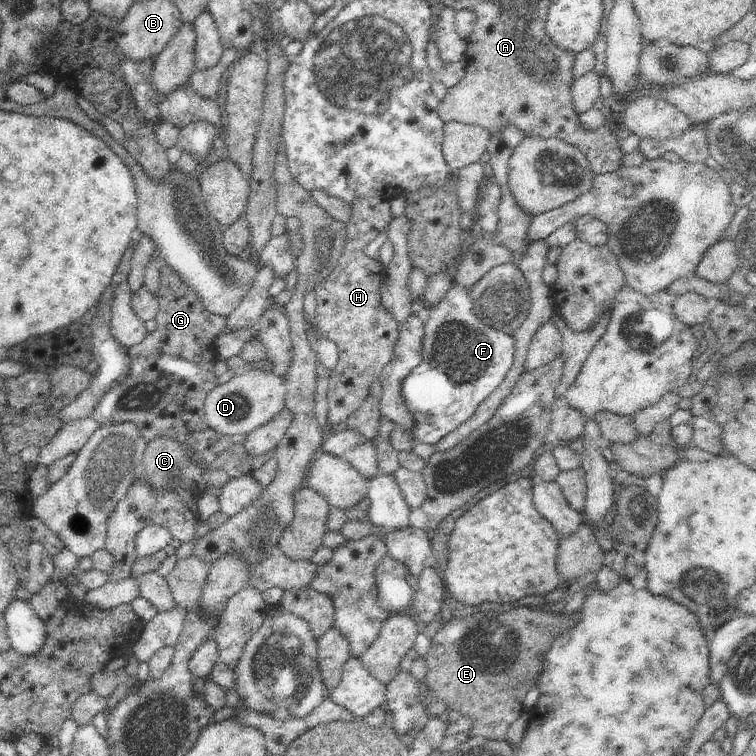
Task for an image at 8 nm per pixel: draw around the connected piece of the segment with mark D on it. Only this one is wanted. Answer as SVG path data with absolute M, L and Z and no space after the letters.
M254 369L221 381L206 396L203 419L208 427L222 433L226 439L234 434L249 435L255 428L272 420L285 407L287 382L274 372Z

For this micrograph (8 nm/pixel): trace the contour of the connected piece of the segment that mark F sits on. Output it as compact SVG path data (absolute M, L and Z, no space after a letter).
M455 285L434 308L424 314L423 359L404 379L401 388L406 406L415 420L415 428L410 432L416 443L436 445L449 432L457 429L502 384L512 366L516 352L513 335L492 328L479 319L479 313L469 297L470 291L471 288Z

